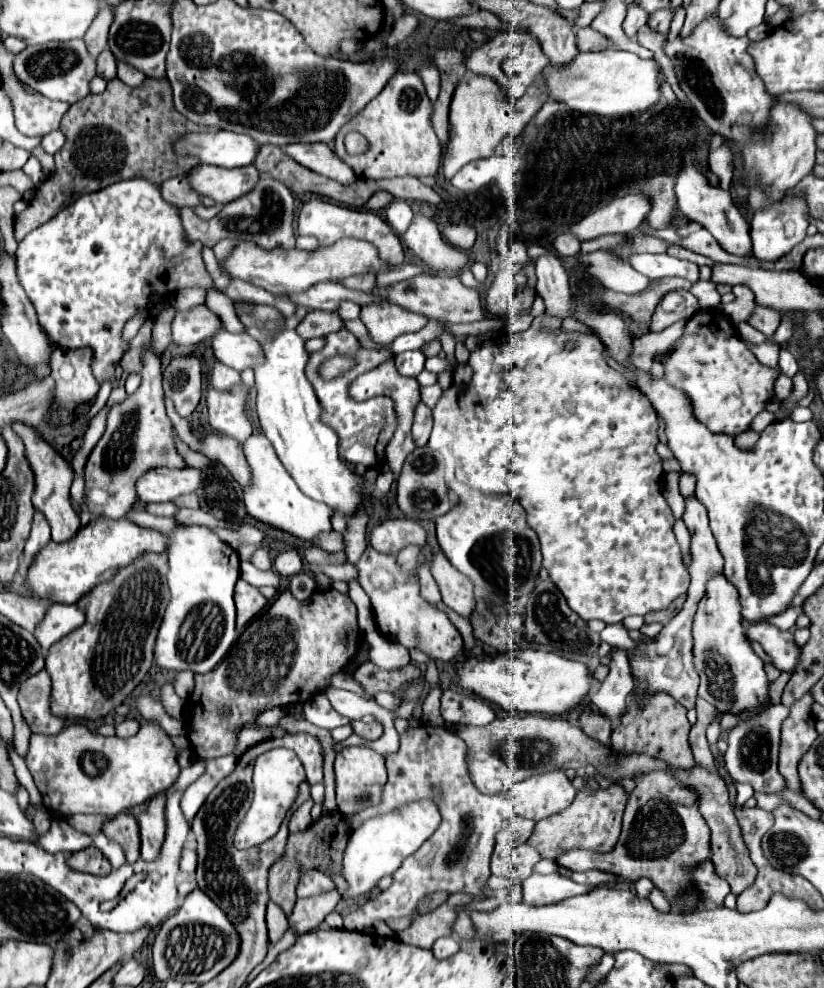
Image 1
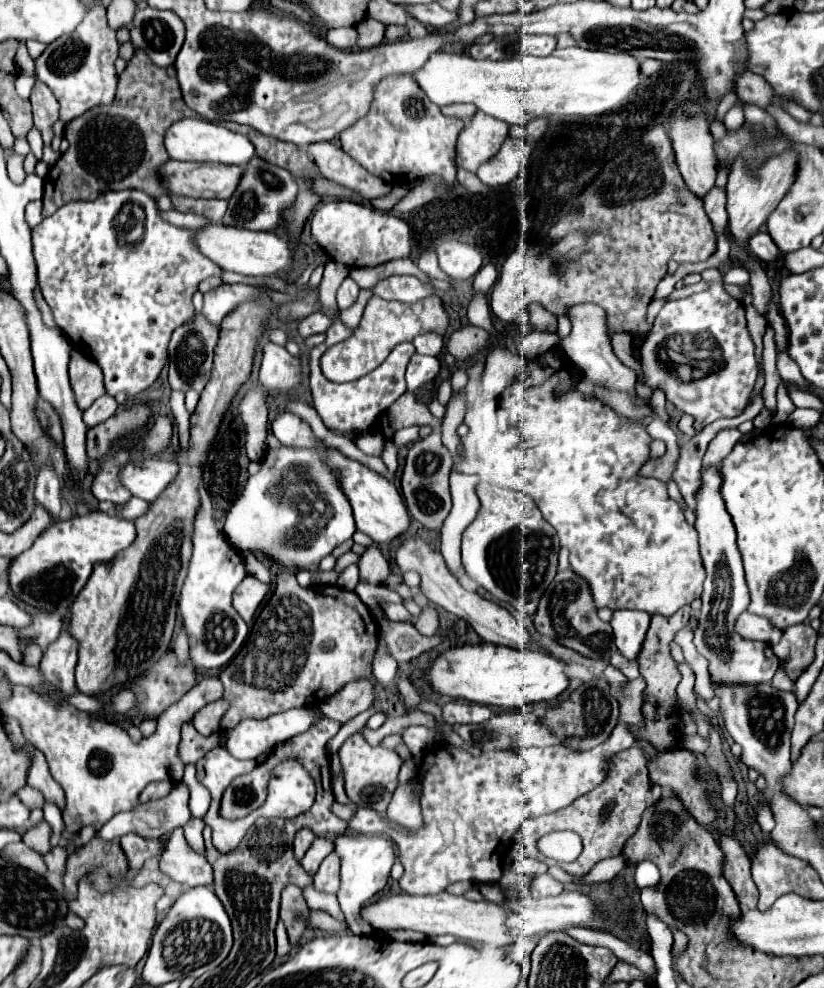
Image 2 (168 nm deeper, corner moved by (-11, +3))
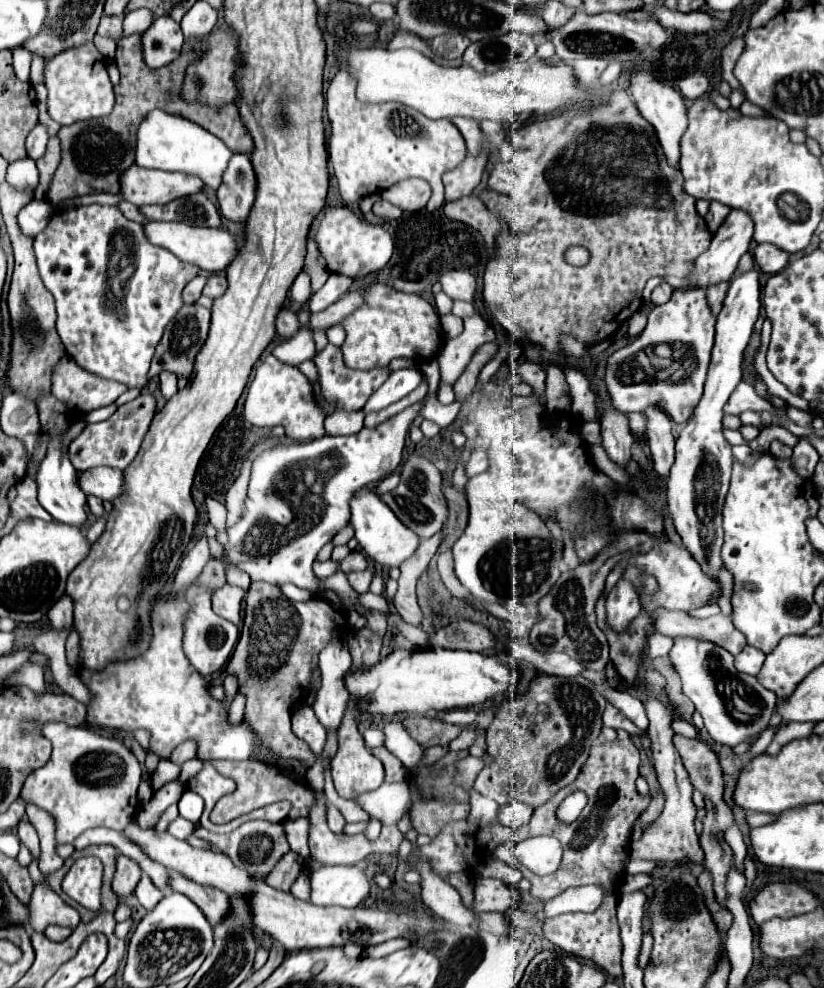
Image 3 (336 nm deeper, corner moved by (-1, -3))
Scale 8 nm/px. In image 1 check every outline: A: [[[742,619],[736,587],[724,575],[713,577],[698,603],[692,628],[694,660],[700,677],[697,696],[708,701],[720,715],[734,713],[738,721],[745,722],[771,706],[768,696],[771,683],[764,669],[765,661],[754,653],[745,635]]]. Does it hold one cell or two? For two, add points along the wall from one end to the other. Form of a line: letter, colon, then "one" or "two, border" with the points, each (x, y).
A: one

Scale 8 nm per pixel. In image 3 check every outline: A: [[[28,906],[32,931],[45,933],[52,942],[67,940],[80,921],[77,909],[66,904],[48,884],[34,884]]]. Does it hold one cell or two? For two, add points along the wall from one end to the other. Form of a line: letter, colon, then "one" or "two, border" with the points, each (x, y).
A: two, border (72, 929), (66, 925), (51, 923), (44, 932)

